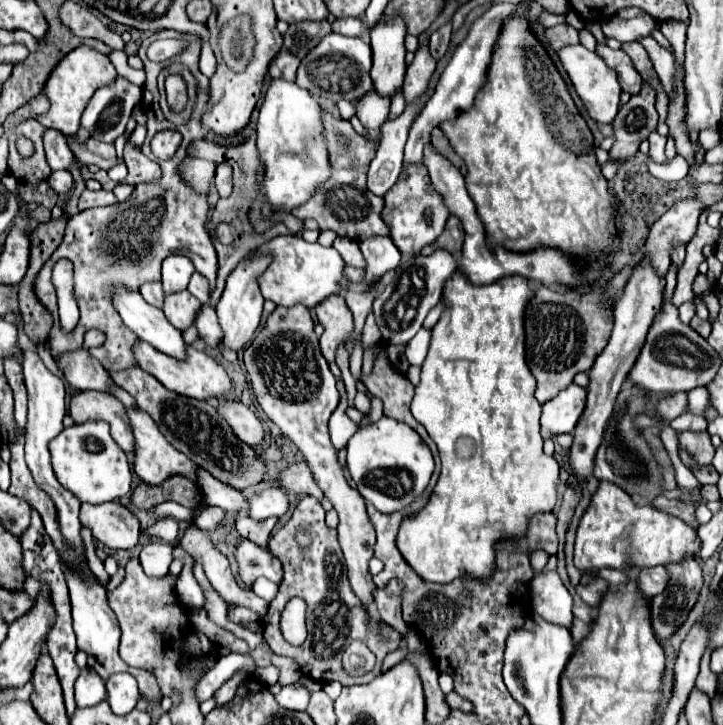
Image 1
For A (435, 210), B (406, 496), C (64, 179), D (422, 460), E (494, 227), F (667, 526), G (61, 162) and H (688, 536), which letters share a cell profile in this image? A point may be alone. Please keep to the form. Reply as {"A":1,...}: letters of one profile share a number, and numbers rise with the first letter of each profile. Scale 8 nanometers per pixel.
{"A":1,"B":2,"C":3,"D":2,"E":4,"F":5,"G":6,"H":5}

